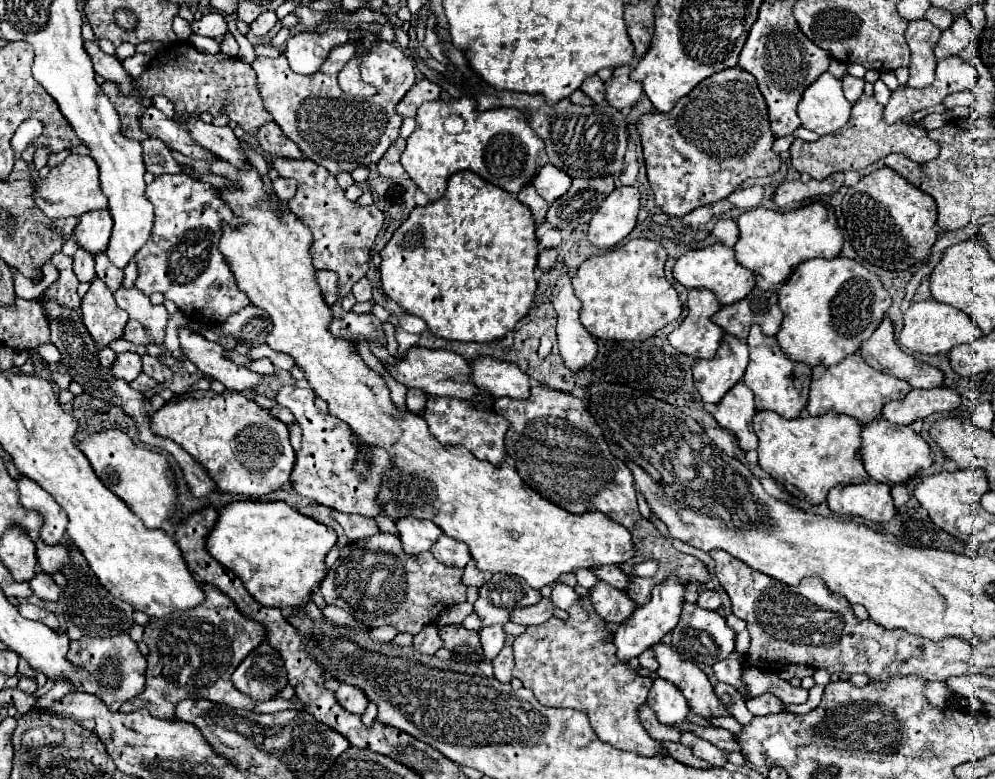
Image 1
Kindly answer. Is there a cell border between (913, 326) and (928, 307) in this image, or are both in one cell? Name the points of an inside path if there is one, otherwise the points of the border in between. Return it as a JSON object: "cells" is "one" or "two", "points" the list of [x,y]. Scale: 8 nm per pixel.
{"cells":"one","points":[[915,326]]}

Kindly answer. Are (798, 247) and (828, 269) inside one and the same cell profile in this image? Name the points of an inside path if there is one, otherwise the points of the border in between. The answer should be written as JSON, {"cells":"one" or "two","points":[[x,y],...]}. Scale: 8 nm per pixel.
{"cells":"two","points":[[777,291],[786,283],[792,272],[802,262],[812,258],[832,259],[840,255]]}

